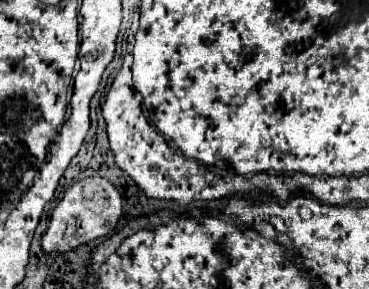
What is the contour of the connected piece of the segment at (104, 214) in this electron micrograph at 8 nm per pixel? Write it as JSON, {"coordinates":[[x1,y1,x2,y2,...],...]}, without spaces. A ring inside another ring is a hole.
{"coordinates":[[85,178,77,184,73,184,65,192,65,196,57,204,57,208,53,210,49,226,41,238,41,250,45,254,67,252,67,250,73,250,95,238,107,236,117,226,121,210,123,210,121,196,111,182,107,182,105,178]]}

